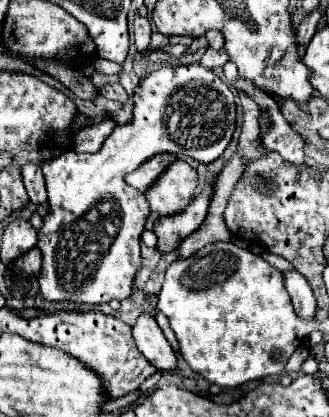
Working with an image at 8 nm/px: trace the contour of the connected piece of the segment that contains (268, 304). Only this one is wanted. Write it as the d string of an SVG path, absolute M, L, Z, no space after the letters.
M216 242L198 250L188 260L176 260L166 270L164 286L158 294L158 310L170 320L188 366L222 388L238 388L244 382L282 372L288 356L312 332L312 324L302 324L294 316L282 272L270 266L260 254L238 248L232 242Z

